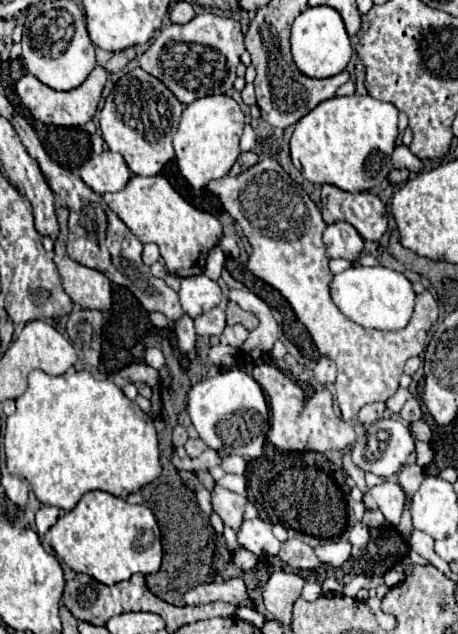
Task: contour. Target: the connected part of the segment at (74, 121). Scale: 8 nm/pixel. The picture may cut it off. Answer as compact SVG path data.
M96 67L88 79L72 89L72 91L54 91L48 85L44 85L42 81L38 81L34 75L24 75L18 83L16 83L16 93L22 99L22 103L30 109L32 117L44 125L60 125L60 127L84 127L96 113L98 109L98 101L102 97L102 89L106 85L106 71L104 67Z

